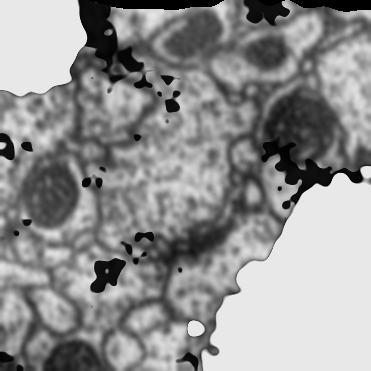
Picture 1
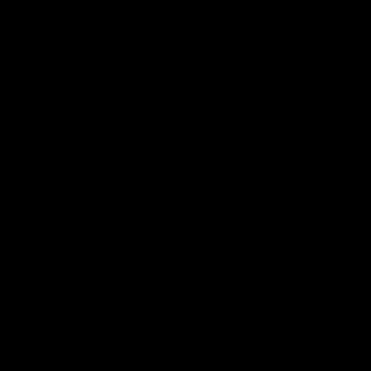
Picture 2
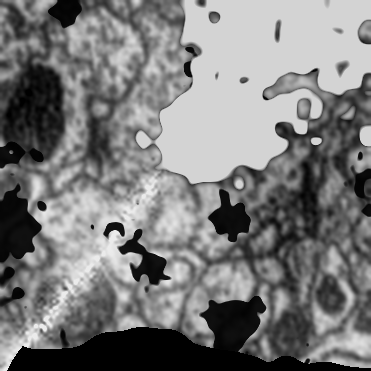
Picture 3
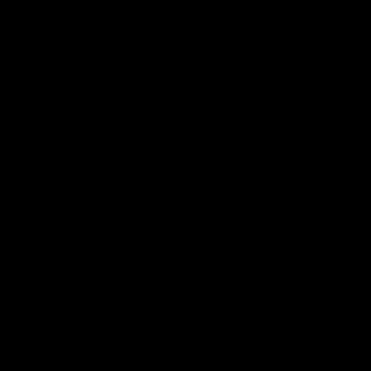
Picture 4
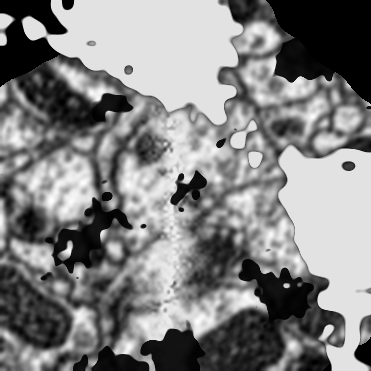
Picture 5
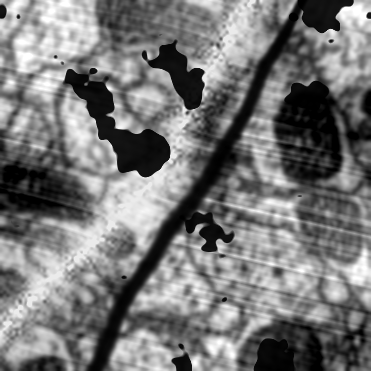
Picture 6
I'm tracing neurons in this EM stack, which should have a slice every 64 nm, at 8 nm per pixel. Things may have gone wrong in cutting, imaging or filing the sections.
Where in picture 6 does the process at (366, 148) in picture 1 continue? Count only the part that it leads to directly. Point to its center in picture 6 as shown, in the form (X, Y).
(65, 24)

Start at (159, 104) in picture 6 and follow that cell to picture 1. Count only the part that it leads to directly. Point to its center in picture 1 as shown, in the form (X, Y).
(245, 155)

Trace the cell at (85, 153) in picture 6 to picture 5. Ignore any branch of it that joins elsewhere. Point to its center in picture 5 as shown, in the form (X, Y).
(62, 184)

